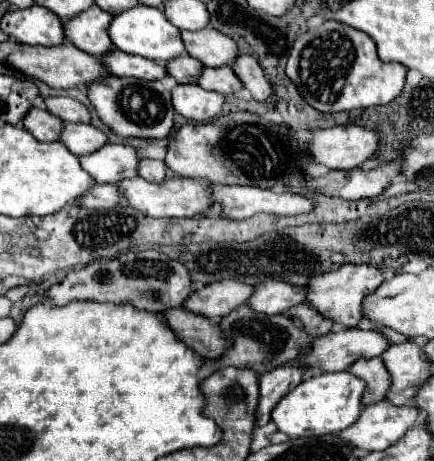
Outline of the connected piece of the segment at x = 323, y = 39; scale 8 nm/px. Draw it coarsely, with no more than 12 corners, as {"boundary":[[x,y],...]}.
{"boundary":[[326,21],[286,65],[322,113],[386,105],[406,67],[374,41]]}

